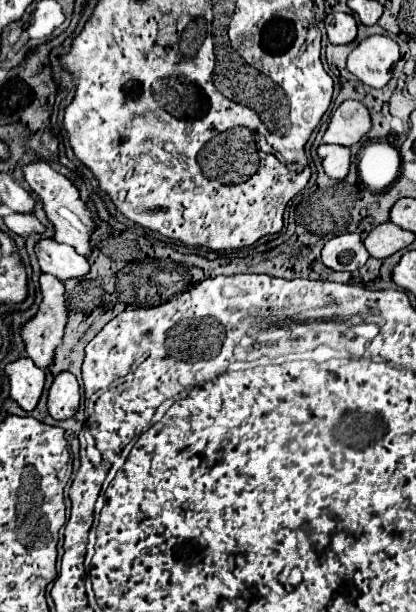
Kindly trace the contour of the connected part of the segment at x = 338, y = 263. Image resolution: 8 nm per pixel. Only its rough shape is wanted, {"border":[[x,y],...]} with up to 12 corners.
{"border":[[340,234],[322,248],[332,270],[354,272],[366,264],[360,234]]}

